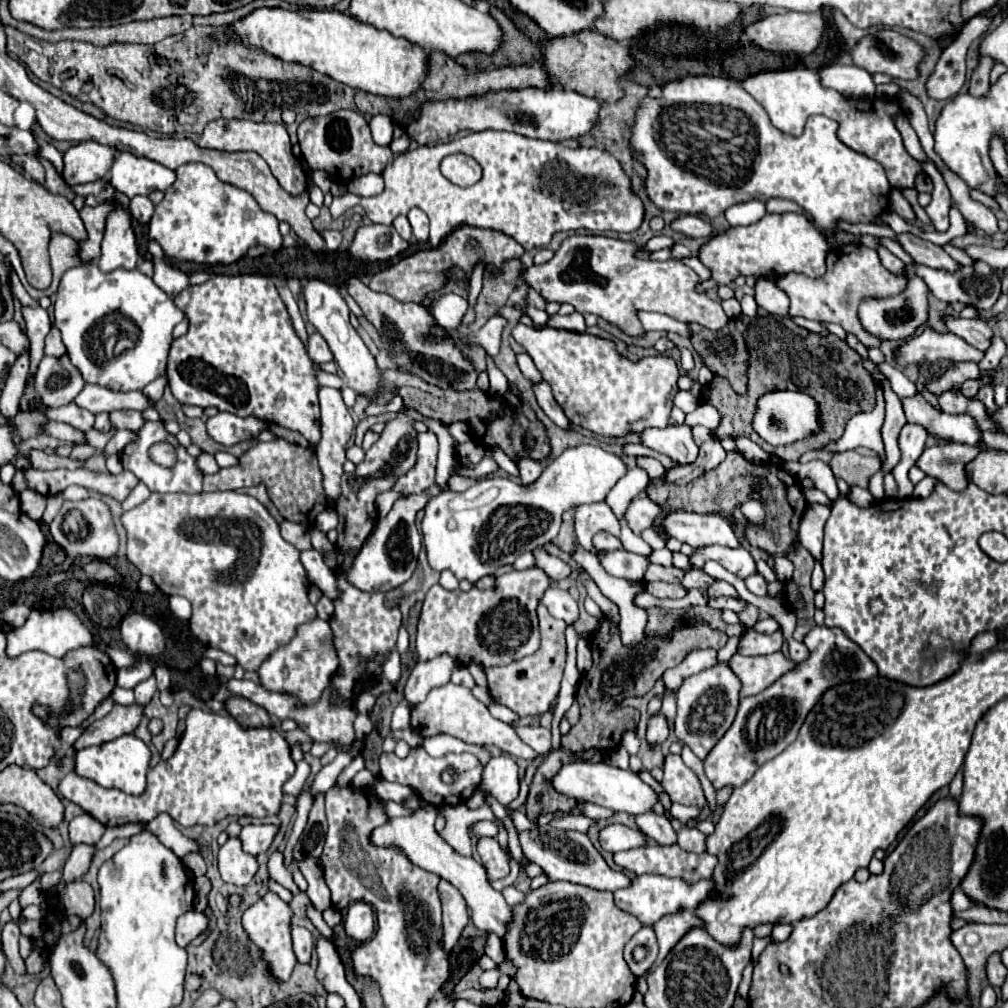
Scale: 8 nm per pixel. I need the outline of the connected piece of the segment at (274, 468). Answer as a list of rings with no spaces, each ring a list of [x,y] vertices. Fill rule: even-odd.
[[[278,438],[274,442],[256,442],[244,456],[238,458],[236,466],[220,468],[216,474],[204,476],[202,490],[204,492],[238,490],[238,488],[264,484],[270,500],[274,502],[274,506],[286,520],[312,528],[316,524],[316,516],[320,512],[324,512],[328,506],[328,498],[326,498],[322,482],[324,482],[324,476],[318,466],[314,450],[302,448],[298,444],[290,444],[282,438]],[[298,504],[300,504],[300,518],[298,518]]]

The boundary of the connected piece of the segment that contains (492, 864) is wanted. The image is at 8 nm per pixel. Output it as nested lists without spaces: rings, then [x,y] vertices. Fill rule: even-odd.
[[[480,838],[476,850],[478,850],[478,854],[486,866],[488,878],[496,880],[508,876],[510,872],[509,859],[502,852],[502,848],[498,846],[496,838]]]

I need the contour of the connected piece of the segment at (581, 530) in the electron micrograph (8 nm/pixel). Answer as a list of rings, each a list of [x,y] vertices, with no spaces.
[[[606,502],[578,506],[574,510],[574,528],[578,544],[592,554],[604,554],[592,544],[594,532],[610,532],[612,536],[620,538],[620,522]]]

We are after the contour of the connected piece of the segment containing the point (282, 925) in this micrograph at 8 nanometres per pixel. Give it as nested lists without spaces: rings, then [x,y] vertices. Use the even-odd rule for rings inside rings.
[[[268,892],[264,898],[260,898],[242,916],[242,924],[244,924],[244,930],[246,930],[248,938],[252,938],[252,942],[256,942],[256,946],[260,946],[260,950],[264,950],[264,958],[268,958],[268,962],[272,966],[272,974],[276,974],[276,978],[280,982],[288,980],[294,964],[298,962],[296,954],[292,950],[290,916],[292,916],[292,912],[290,912],[288,904],[274,892]]]

